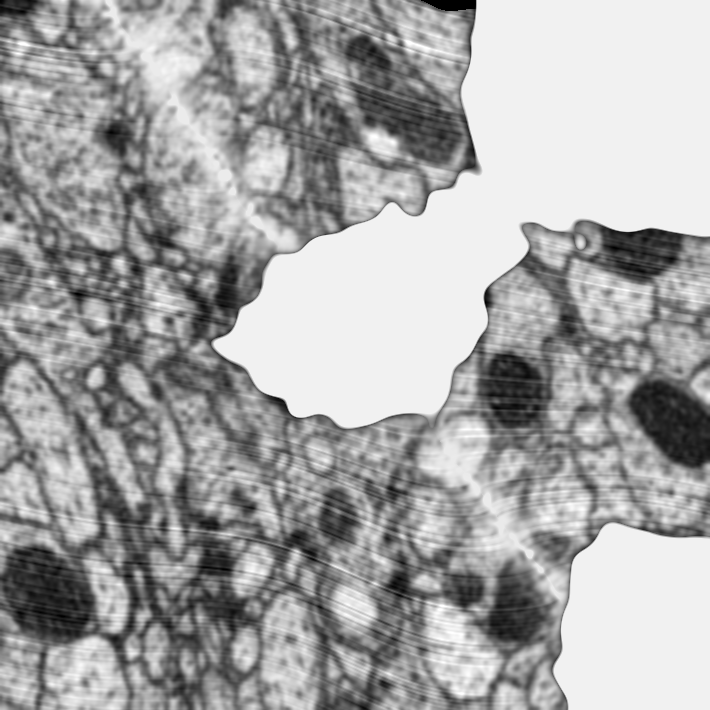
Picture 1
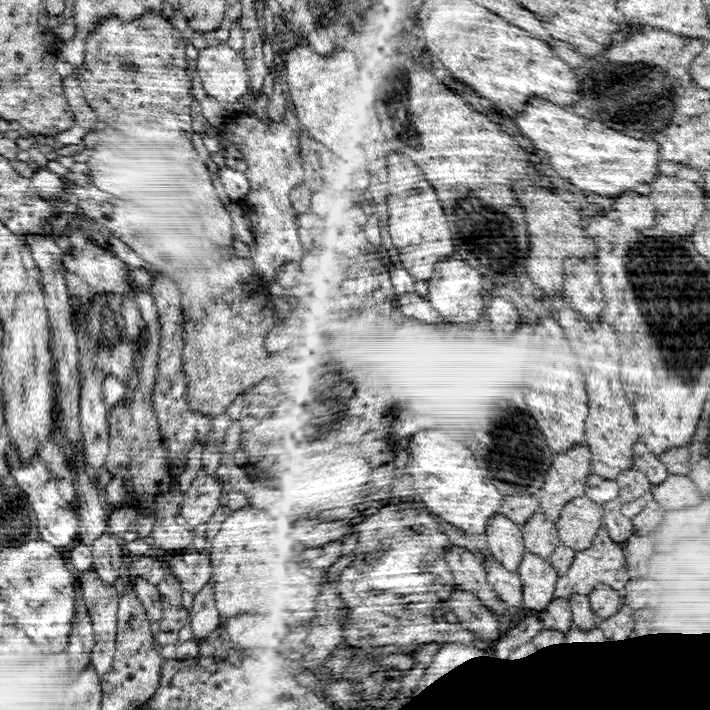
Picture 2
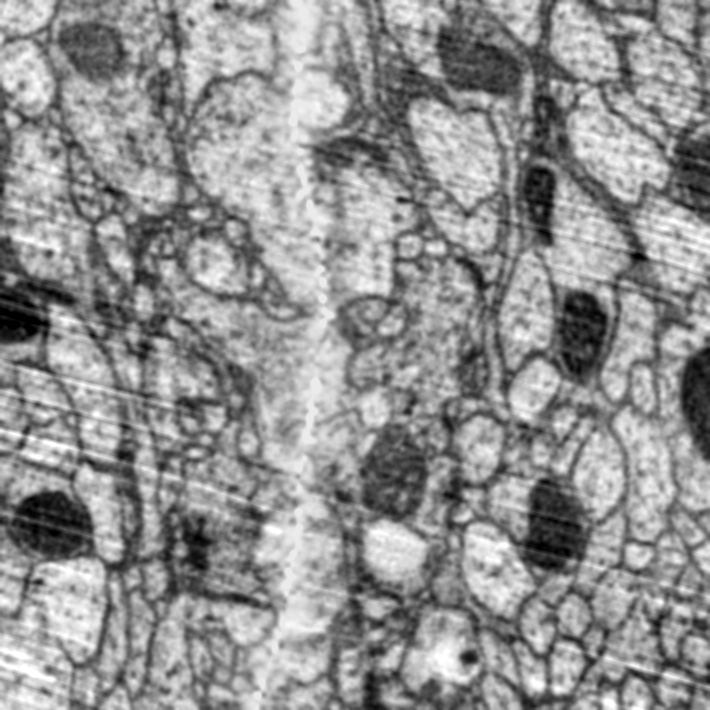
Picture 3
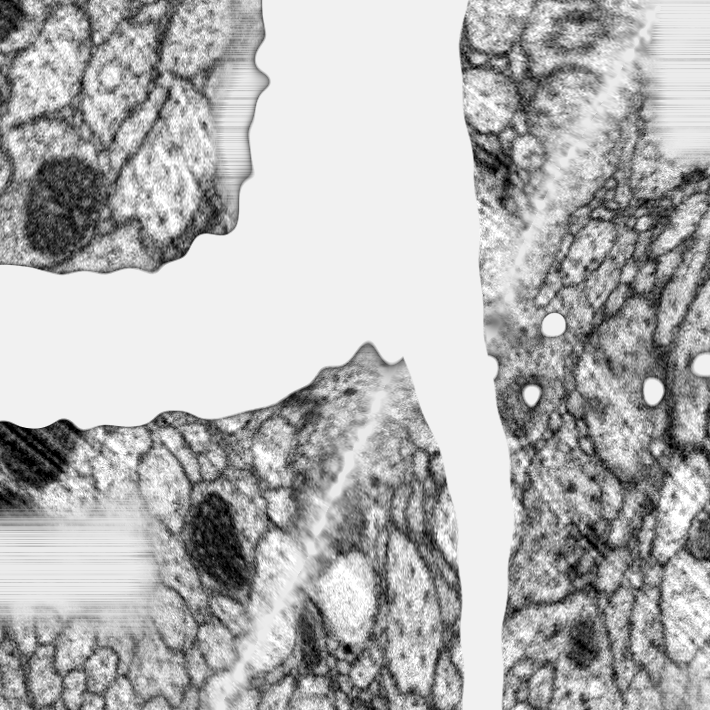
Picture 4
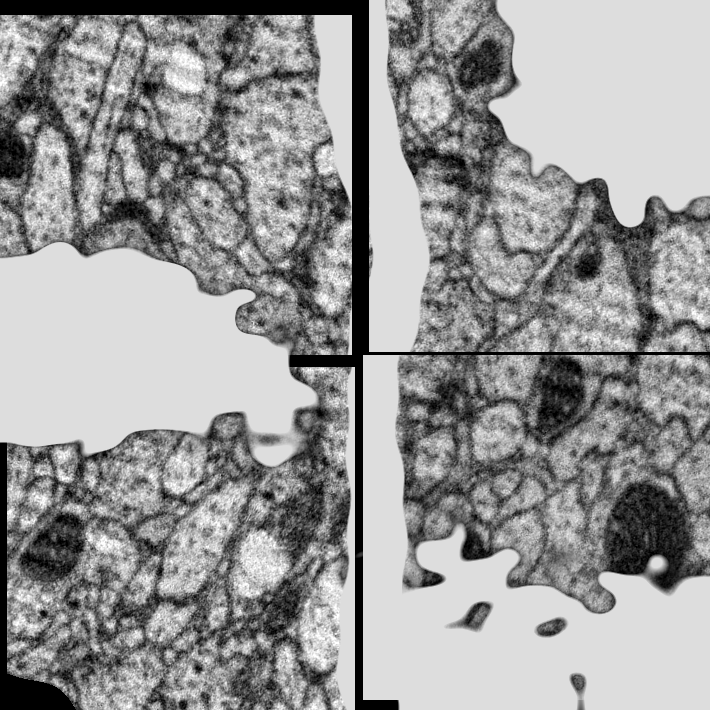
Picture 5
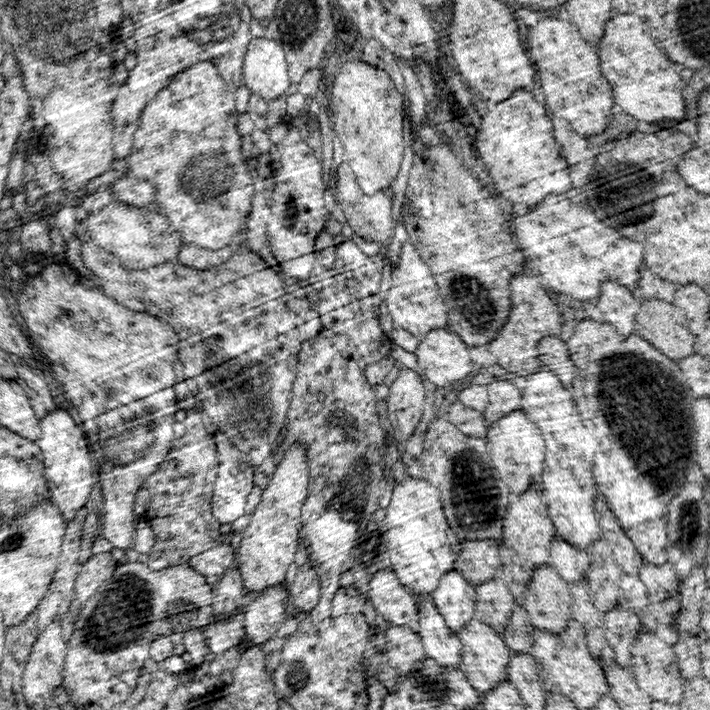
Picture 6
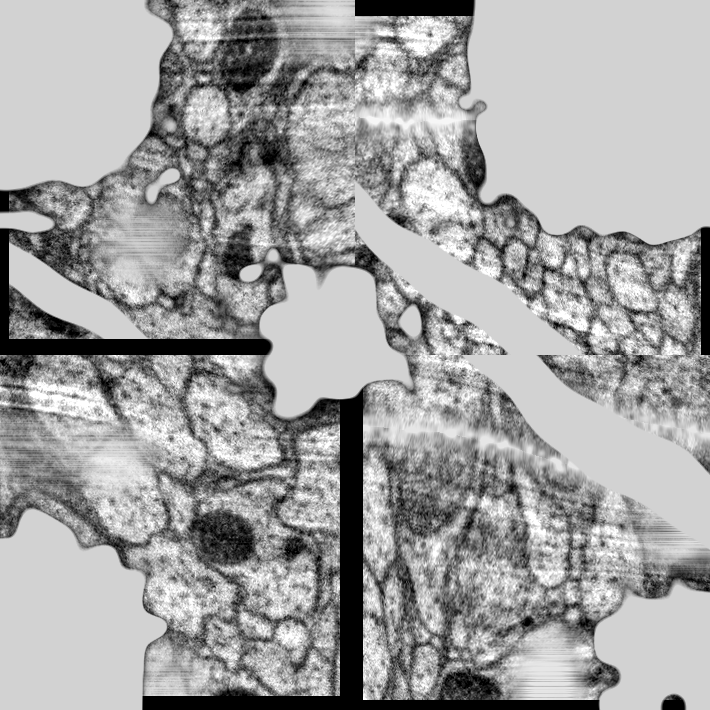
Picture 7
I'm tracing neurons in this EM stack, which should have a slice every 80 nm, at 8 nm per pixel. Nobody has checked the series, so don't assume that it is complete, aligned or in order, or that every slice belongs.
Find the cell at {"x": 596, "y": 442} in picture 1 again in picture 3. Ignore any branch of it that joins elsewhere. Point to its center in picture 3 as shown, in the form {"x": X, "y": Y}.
{"x": 643, "y": 385}

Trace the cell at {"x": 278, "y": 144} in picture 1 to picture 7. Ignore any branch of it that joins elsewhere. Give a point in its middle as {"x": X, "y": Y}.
{"x": 206, "y": 116}

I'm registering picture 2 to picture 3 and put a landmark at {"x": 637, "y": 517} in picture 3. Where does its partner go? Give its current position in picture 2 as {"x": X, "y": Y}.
{"x": 596, "y": 447}

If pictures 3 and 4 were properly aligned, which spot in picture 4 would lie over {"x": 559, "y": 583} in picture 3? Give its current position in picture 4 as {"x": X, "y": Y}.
{"x": 223, "y": 614}

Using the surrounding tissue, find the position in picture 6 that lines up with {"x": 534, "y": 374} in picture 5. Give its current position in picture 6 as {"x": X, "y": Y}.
{"x": 444, "y": 306}

